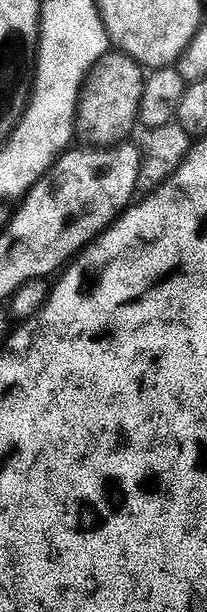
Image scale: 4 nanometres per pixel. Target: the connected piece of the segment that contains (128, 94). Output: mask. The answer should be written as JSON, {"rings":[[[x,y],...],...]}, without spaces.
{"rings":[[[120,50],[106,52],[101,61],[89,72],[85,85],[81,88],[81,101],[77,104],[76,135],[81,136],[86,145],[104,146],[113,145],[118,141],[124,141],[129,136],[128,132],[138,123],[138,112],[141,100],[147,89],[147,72],[137,61],[126,56]]]}

